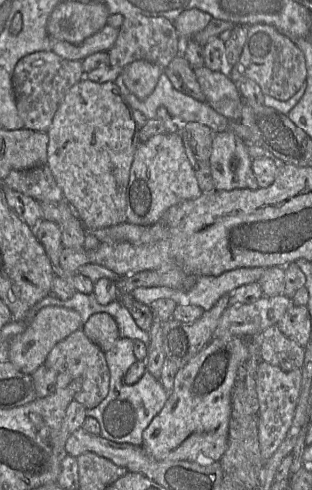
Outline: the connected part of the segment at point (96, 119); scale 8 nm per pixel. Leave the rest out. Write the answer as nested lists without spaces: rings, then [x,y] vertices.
[[[83,77],[66,93],[47,131],[47,166],[62,189],[65,200],[86,228],[100,229],[127,222],[126,191],[135,150],[140,143],[133,110],[116,83],[96,83]]]

